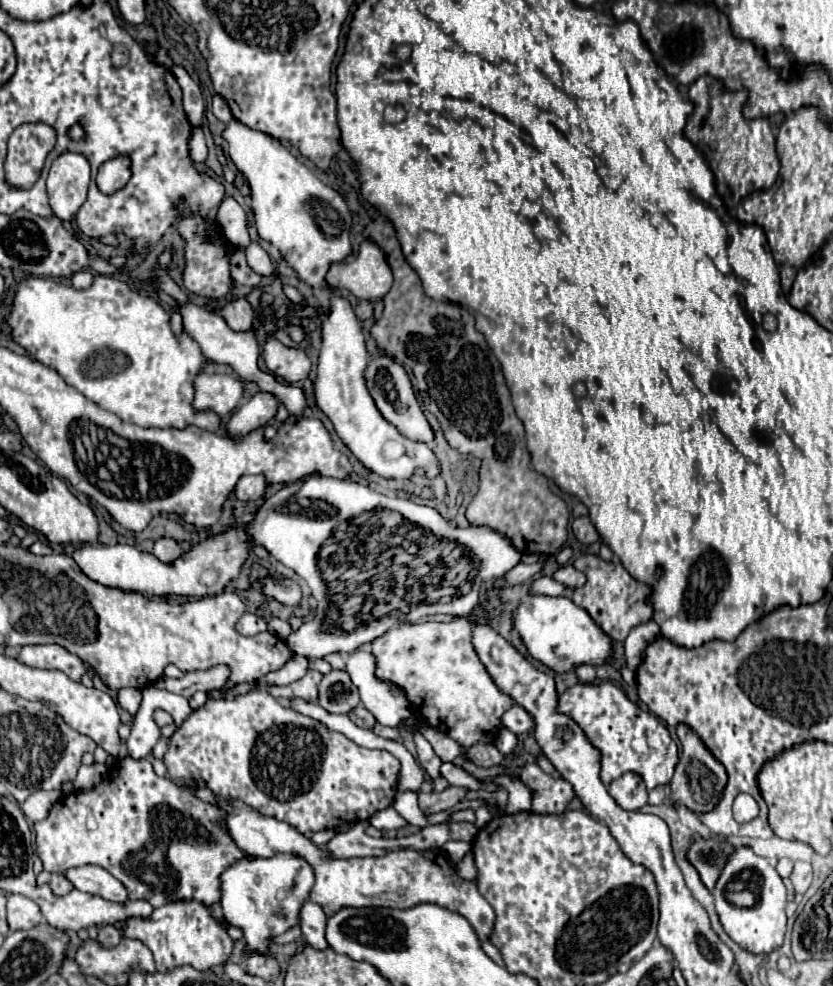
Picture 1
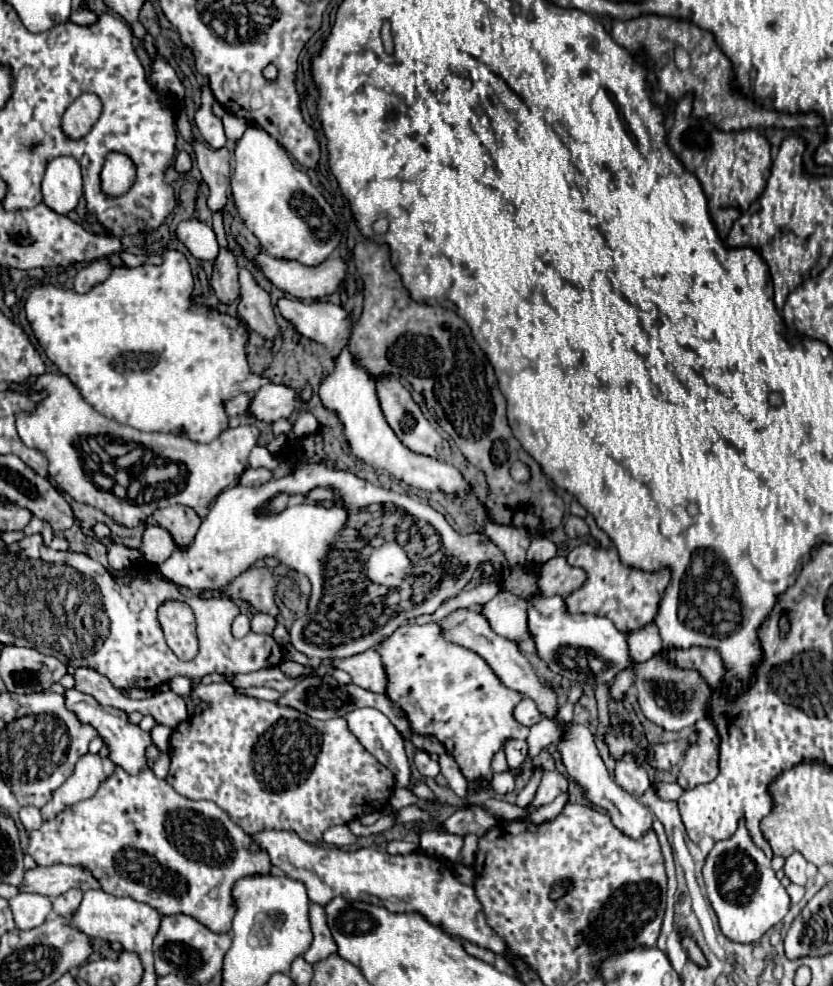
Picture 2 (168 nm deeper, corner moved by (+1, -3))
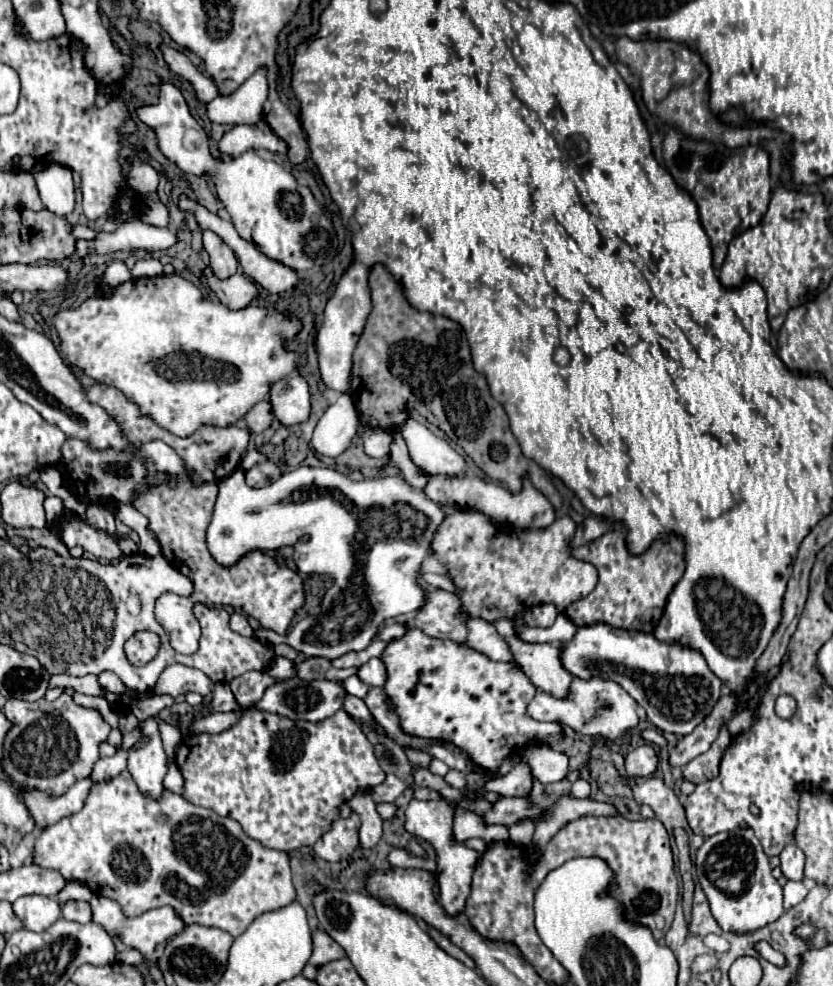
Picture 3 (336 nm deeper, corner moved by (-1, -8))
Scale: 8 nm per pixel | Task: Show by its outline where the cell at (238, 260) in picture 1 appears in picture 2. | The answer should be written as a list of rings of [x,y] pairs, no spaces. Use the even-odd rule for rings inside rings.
[[[239,269],[239,317],[251,331],[257,331],[265,339],[277,337],[277,321],[269,301],[269,293],[257,285],[255,277],[247,269]]]

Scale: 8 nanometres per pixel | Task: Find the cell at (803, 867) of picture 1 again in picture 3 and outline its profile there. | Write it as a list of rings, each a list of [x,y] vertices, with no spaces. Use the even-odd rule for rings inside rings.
[[[789,844],[783,848],[779,854],[781,858],[781,870],[787,880],[803,880],[803,864],[805,864],[805,854],[795,846]]]

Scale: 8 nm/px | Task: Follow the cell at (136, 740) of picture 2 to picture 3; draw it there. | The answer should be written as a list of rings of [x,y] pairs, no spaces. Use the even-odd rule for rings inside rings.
[[[119,712],[119,730],[123,734],[141,730],[141,738],[147,740],[145,746],[129,750],[127,770],[141,792],[151,794],[151,798],[157,798],[165,790],[163,776],[167,774],[167,756],[161,746],[161,736],[155,718],[139,720],[131,712]]]

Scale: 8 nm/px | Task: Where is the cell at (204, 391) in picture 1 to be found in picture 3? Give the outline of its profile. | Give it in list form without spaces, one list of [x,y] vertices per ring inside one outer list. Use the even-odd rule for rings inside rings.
[[[257,402],[247,414],[245,414],[245,422],[247,428],[251,432],[263,432],[271,426],[273,422],[273,412],[271,412],[271,404],[269,402]]]

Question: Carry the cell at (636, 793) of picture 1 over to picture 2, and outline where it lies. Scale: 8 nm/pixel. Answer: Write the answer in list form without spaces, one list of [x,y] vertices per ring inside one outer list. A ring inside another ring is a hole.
[[[623,757],[621,761],[617,761],[615,781],[619,787],[623,787],[627,793],[633,793],[635,797],[645,793],[645,789],[649,787],[649,775],[645,767],[633,757]]]

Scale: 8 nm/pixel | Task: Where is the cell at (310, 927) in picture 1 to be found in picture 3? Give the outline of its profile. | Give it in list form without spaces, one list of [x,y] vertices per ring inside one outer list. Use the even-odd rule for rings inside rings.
[[[317,928],[313,932],[313,954],[311,954],[309,964],[319,968],[319,966],[323,966],[331,960],[339,960],[343,956],[345,956],[345,950],[325,930]]]

